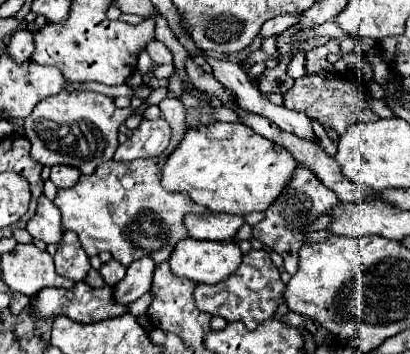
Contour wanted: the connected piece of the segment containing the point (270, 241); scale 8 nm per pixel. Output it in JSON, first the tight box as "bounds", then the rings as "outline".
{"bounds":[253,165,339,273],"outline":[[[297,165],[295,173],[289,179],[289,183],[285,185],[283,193],[265,211],[265,219],[253,227],[253,237],[283,257],[283,261],[285,261],[283,267],[287,273],[295,273],[297,271],[297,259],[299,259],[297,251],[305,243],[305,237],[299,233],[299,229],[313,223],[319,215],[323,215],[323,211],[329,211],[337,201],[339,201],[337,195],[329,187],[325,187],[317,179],[317,175],[313,175],[313,171],[309,167]]]}

